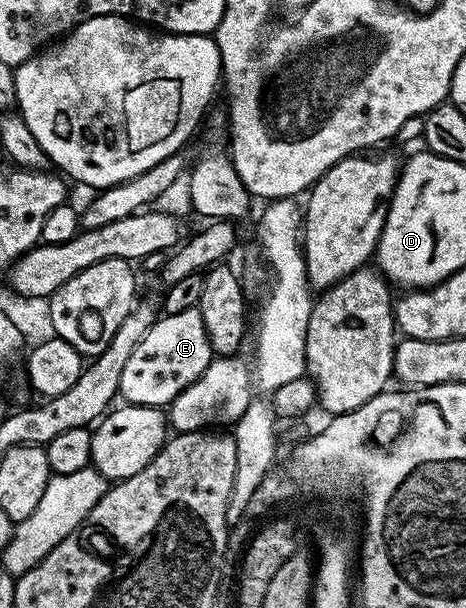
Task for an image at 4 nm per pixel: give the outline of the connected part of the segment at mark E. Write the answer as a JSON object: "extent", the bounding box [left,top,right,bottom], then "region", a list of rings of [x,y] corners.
{"extent":[118,307,211,406],"region":[[[197,307],[159,316],[144,339],[136,343],[136,351],[132,351],[128,364],[124,366],[118,388],[121,400],[132,405],[169,406],[180,391],[200,379],[211,360],[208,331],[204,331],[204,319]]]}

